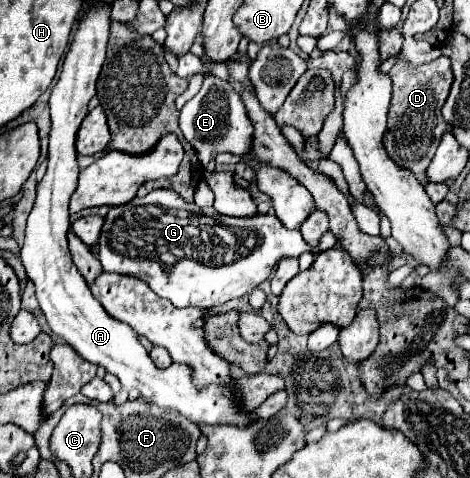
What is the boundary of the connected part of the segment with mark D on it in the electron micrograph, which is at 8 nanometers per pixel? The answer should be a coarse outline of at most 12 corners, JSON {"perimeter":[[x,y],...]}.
{"perimeter":[[450,58],[396,62],[384,148],[424,176],[454,82]]}

